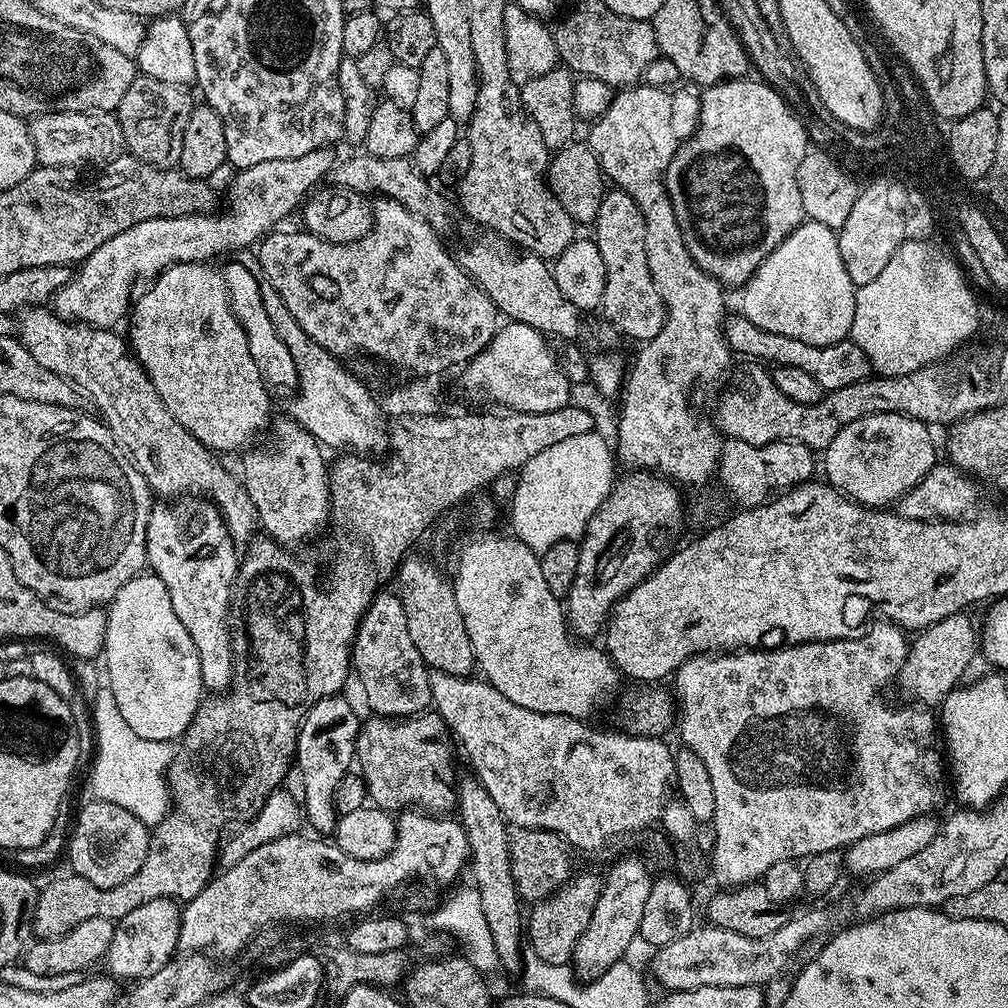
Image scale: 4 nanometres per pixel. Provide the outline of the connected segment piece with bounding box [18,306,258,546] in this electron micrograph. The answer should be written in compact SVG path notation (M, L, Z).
M31 306L23 309L19 313L18 319L20 319L20 332L18 331L18 339L20 343L26 346L26 350L30 350L30 355L37 360L41 366L46 366L46 370L54 370L54 374L62 374L62 378L66 378L71 384L76 385L89 401L94 405L96 404L95 411L98 413L99 419L103 420L107 424L109 430L112 432L112 437L118 441L120 447L132 457L133 464L144 476L144 480L152 489L153 493L160 498L168 498L164 496L204 496L200 498L207 498L211 503L215 504L219 508L220 513L224 516L224 521L228 524L228 532L231 534L233 540L237 545L244 546L249 543L257 535L258 521L256 518L256 507L254 502L250 502L250 498L246 494L243 483L239 479L236 480L219 464L217 457L214 455L212 449L207 448L202 442L198 442L198 438L194 438L194 434L190 434L187 430L181 426L181 424L173 418L170 414L170 410L166 410L166 406L162 402L162 398L158 398L158 390L154 390L154 386L150 382L148 373L145 372L144 367L136 360L136 357L132 355L129 345L126 343L123 335L115 336L115 331L107 328L93 328L90 324L82 324L79 322L69 322L56 315L55 311L48 306Z

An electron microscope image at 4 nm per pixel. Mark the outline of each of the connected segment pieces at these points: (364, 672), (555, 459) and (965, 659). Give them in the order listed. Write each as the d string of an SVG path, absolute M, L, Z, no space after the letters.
M381 590L370 602L356 631L356 643L352 646L352 668L355 675L356 672L360 675L360 688L364 691L369 706L373 708L371 711L377 716L411 718L421 715L431 705L432 695L428 681L430 669L422 654L418 654L418 646L414 646L413 640L410 639L410 629L406 627L406 610L395 591Z
M597 432L578 434L554 446L542 450L542 454L534 454L526 467L532 471L532 551L539 554L550 550L550 546L565 542L576 542L583 537L588 529L588 523L594 514L603 505L608 493L614 487L612 476L612 460L614 461L614 448L607 440L603 440Z
M967 611L950 614L942 622L923 629L920 636L910 644L908 661L902 666L899 679L912 691L913 701L924 706L939 706L946 697L957 688L964 676L964 671L978 656L978 624L968 617Z

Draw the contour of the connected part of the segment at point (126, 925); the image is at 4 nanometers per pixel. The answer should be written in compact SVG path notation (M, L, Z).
M156 898L154 902L146 902L146 906L138 906L138 910L130 910L130 914L115 921L114 938L106 957L107 971L120 982L145 980L158 974L158 970L177 955L181 911L177 901Z

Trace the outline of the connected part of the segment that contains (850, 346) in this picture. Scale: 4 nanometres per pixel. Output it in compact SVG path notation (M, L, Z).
M742 314L729 315L725 319L724 338L733 353L740 355L741 352L744 356L752 356L748 358L753 361L767 362L772 366L795 366L797 370L811 374L825 393L838 390L842 386L854 386L854 382L868 379L872 372L872 364L866 354L862 354L860 347L850 338L826 346L810 346L810 342L798 342L798 338L786 338L786 334L770 334L770 330L754 326L754 322L750 322L750 318Z

